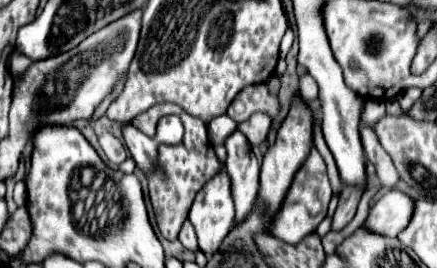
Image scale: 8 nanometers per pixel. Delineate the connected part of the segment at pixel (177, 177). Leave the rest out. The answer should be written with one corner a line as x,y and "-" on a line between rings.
156,104
150,110
136,116
132,120
132,124
136,128
140,128
146,136
154,138
156,124
166,114
178,114
184,122
186,134
184,134
182,144
178,144
178,146
166,146
166,144
158,146
158,168
154,168
154,172
150,172
150,176
146,176
146,178
148,178
148,190
150,190
150,200
152,200
158,230
166,240
176,240
182,222
188,218
188,210
192,206
196,192
220,170
220,162
208,142
206,124
202,120
190,116
186,110
182,110
176,104

